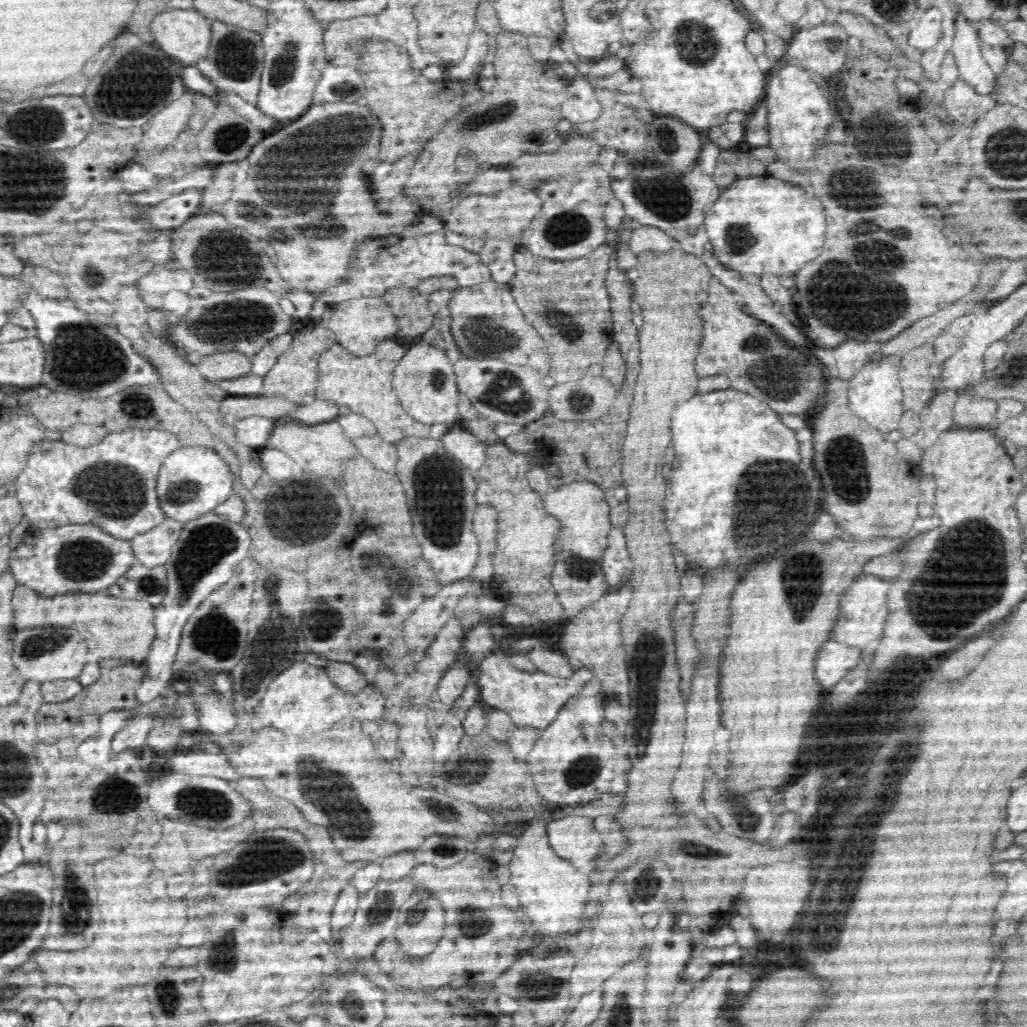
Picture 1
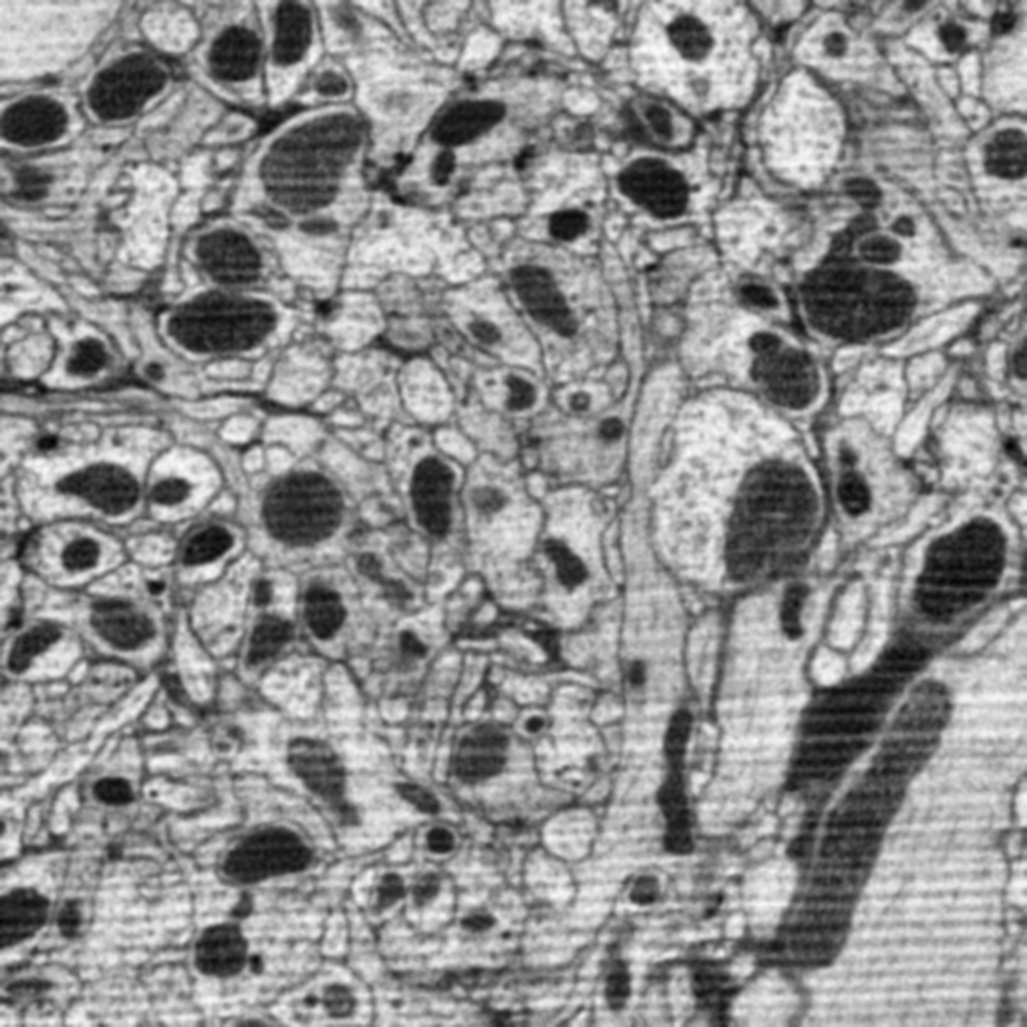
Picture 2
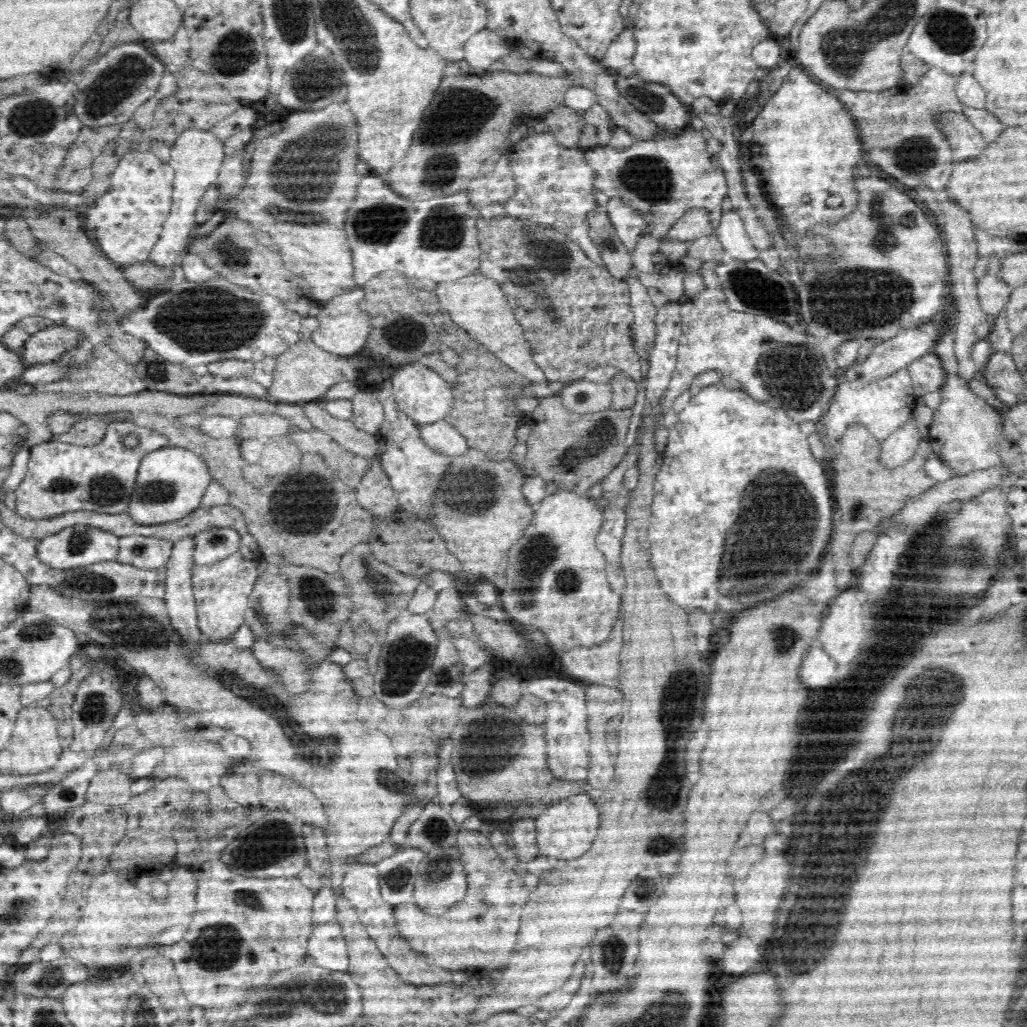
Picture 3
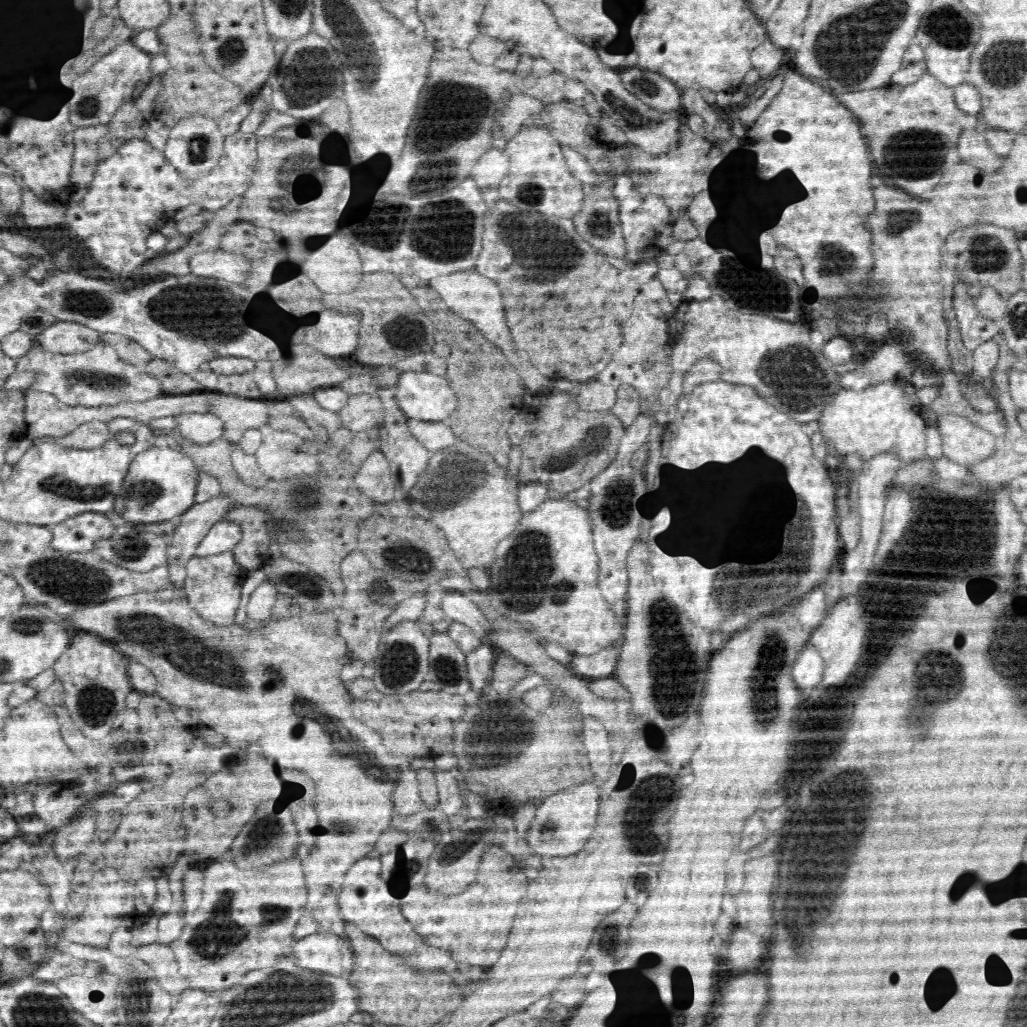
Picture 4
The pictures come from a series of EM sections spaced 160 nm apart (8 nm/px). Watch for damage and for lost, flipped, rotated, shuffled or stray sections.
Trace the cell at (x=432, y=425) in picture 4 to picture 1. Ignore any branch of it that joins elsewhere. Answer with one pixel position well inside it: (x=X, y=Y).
(x=469, y=451)

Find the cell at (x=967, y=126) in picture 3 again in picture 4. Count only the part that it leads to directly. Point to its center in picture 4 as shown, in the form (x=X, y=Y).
(x=972, y=147)

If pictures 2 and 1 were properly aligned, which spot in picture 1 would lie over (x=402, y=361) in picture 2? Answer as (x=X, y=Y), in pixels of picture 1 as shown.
(x=402, y=361)

